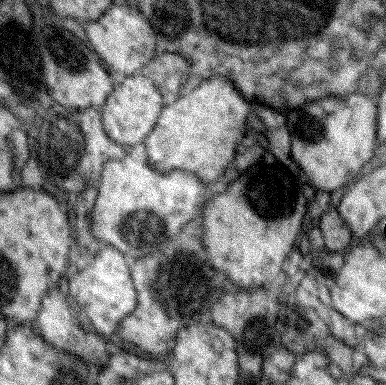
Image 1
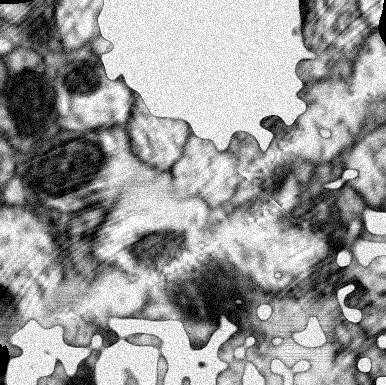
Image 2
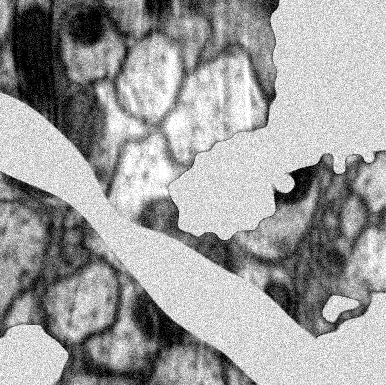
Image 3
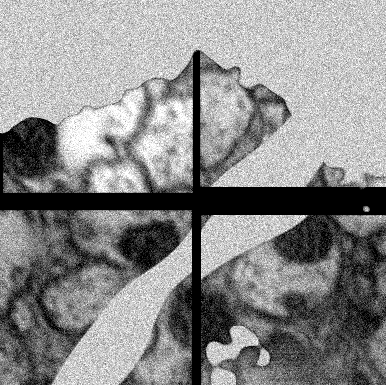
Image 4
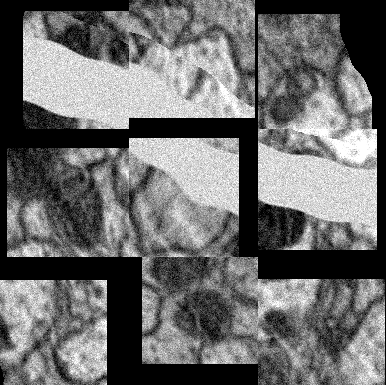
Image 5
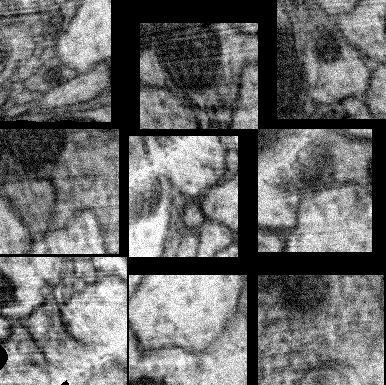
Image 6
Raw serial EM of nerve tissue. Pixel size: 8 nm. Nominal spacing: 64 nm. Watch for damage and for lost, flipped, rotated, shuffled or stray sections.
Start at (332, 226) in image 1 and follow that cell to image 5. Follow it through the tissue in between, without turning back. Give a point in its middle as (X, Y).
(370, 286)

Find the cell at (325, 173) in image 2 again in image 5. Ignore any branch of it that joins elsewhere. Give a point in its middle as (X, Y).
(339, 235)

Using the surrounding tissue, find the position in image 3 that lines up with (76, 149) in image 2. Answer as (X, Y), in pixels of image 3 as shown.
(82, 103)

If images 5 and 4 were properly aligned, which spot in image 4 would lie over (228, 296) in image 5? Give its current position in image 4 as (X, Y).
(231, 303)

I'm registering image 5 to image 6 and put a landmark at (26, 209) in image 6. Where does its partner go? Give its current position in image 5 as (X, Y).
(160, 26)

